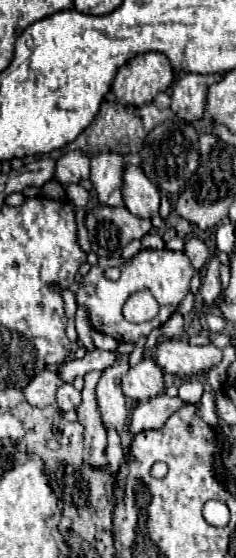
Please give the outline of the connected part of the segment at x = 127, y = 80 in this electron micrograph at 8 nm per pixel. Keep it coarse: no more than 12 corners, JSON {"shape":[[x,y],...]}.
{"shape":[[142,53],[118,69],[122,105],[150,103],[174,81],[162,53]]}

